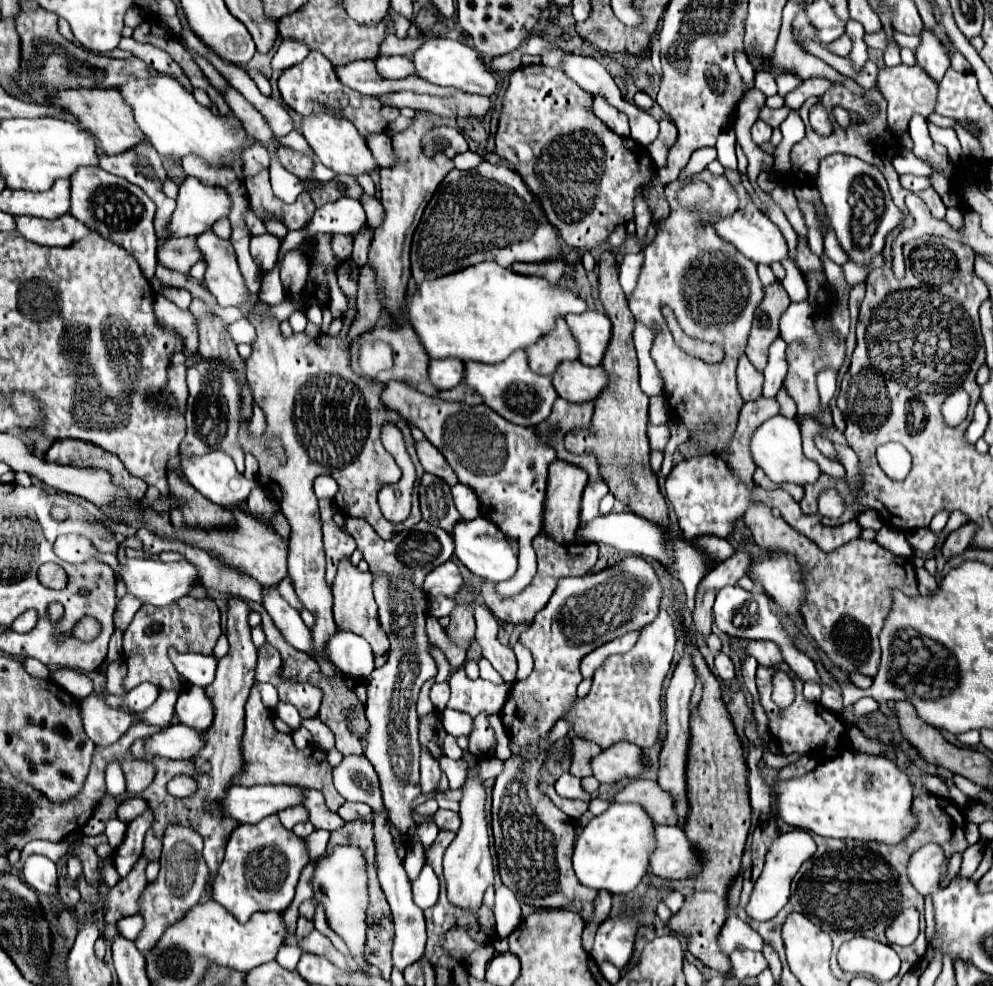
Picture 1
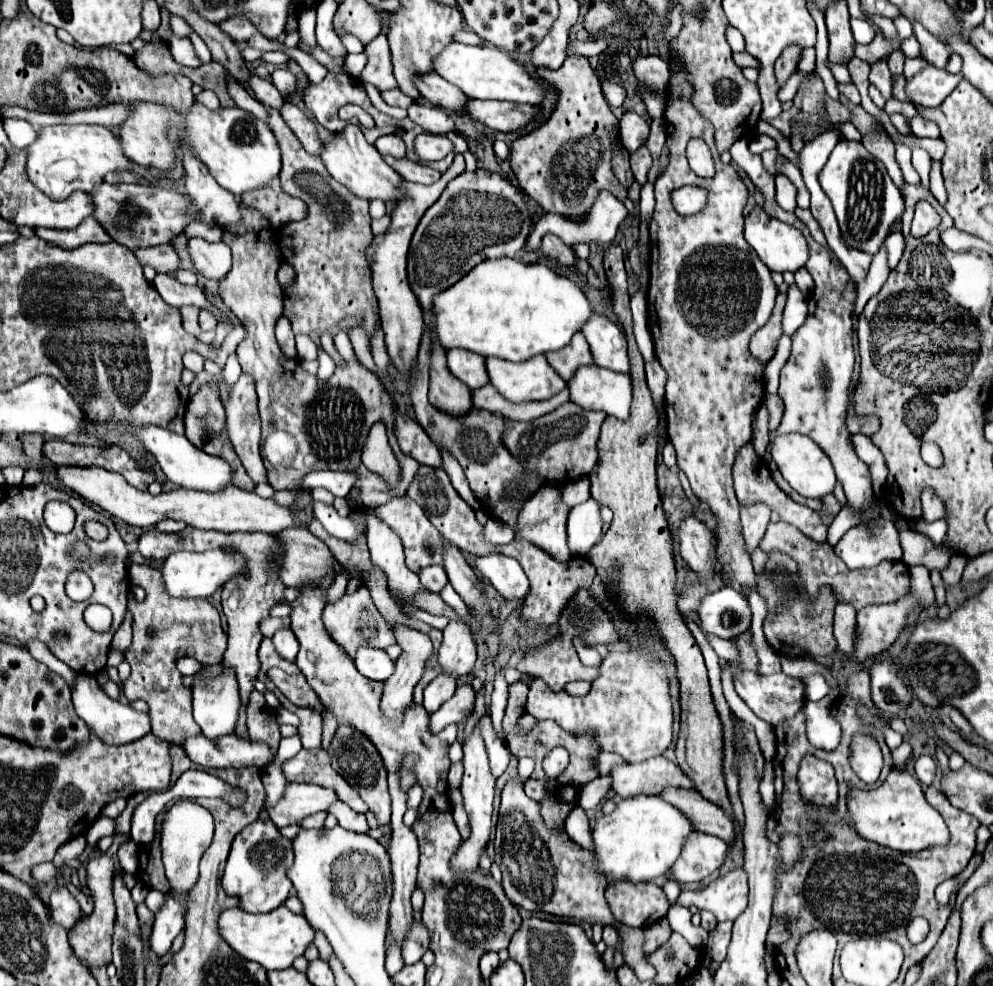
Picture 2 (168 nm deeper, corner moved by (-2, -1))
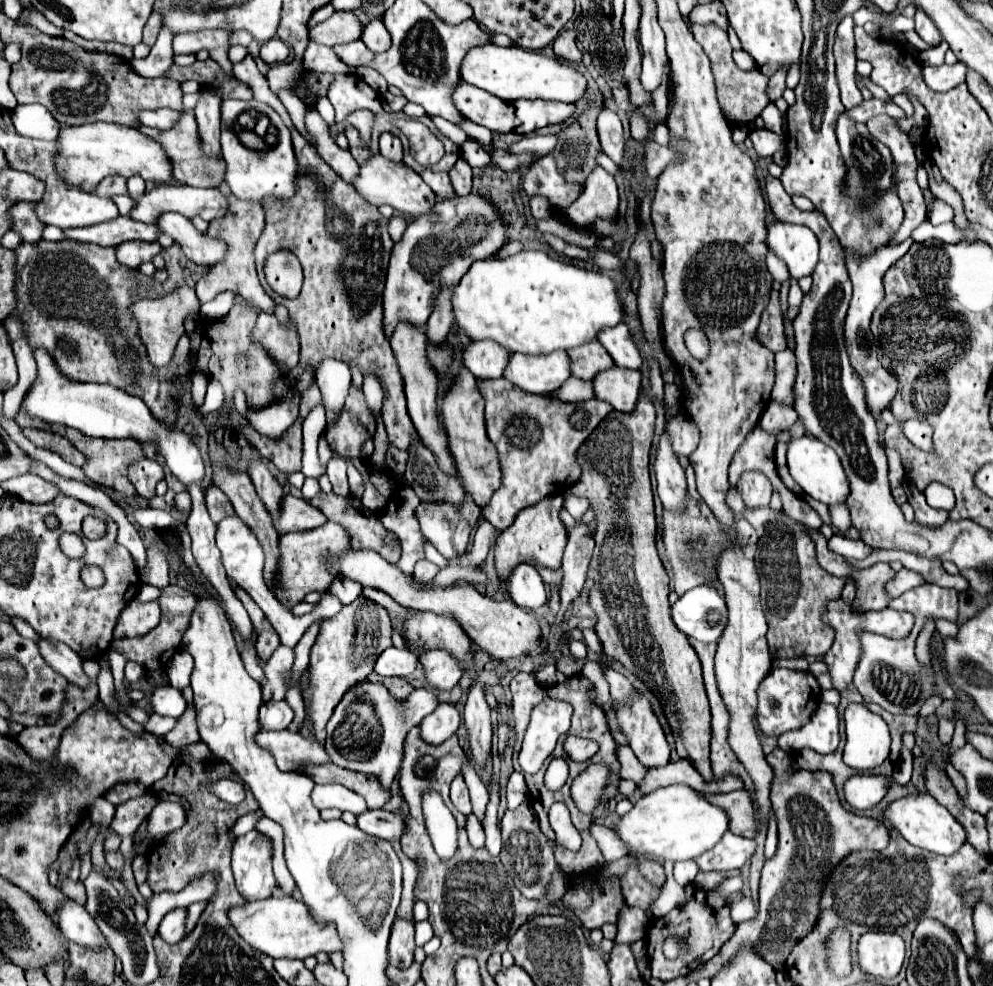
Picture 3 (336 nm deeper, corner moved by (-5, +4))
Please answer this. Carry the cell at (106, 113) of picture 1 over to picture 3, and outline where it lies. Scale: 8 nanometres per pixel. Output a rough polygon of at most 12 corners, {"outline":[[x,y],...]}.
{"outline":[[193,112],[169,130],[139,126],[159,142],[173,180],[215,188],[225,162],[201,152]]}

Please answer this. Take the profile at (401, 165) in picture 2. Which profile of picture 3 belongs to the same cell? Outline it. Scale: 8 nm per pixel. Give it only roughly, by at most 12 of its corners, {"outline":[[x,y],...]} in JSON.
{"outline":[[419,172],[441,198],[455,196],[447,172]]}

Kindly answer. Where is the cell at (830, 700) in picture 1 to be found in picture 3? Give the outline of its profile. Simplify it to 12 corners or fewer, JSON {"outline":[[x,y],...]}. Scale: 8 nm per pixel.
{"outline":[[695,586],[671,606],[689,638],[717,642],[727,626],[725,598]]}

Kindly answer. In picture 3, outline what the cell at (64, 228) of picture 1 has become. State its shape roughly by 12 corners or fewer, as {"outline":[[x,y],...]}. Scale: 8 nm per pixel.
{"outline":[[119,216],[65,230],[65,238],[119,246],[155,242],[155,226]]}

